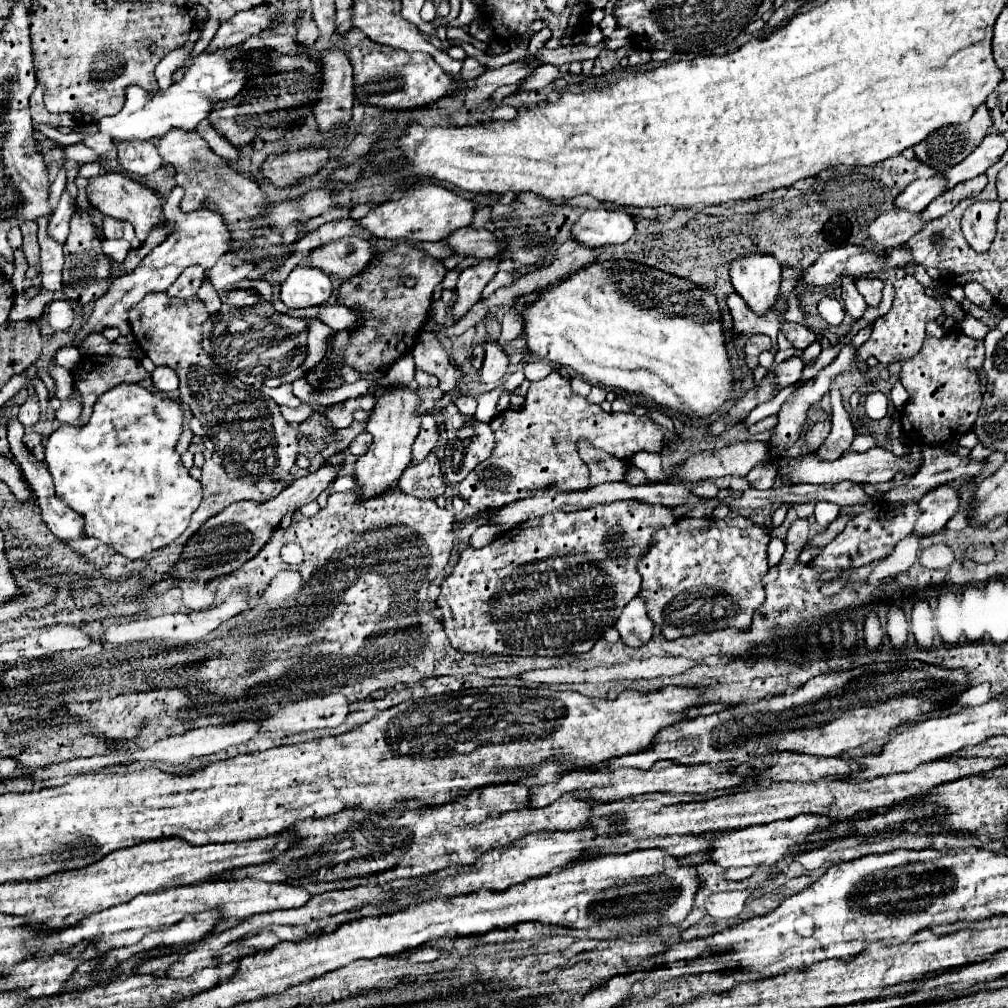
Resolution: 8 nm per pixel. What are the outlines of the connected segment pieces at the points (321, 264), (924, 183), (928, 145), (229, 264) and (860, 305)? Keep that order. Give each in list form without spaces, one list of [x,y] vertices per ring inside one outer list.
[[[347,236],[309,250],[307,258],[327,276],[339,276],[341,280],[349,280],[353,278],[353,274],[365,270],[365,266],[373,258],[373,250],[375,246],[371,242],[361,240],[357,236]]]
[[[939,174],[927,180],[915,180],[893,200],[893,208],[921,212],[933,198],[937,198],[937,194],[943,194],[943,192],[945,192],[945,182]]]
[[[981,104],[969,122],[939,128],[933,134],[929,134],[923,142],[913,146],[915,156],[919,162],[935,170],[955,166],[979,146],[989,126],[991,126],[989,108],[987,104]]]
[[[227,252],[223,254],[213,268],[205,272],[205,276],[211,278],[215,290],[223,290],[233,282],[239,282],[249,276],[249,272],[255,268],[253,262],[243,260],[237,252]]]
[[[843,276],[843,278],[841,278],[841,286],[843,286],[843,304],[845,304],[845,312],[847,312],[855,322],[861,320],[863,314],[865,314],[865,310],[867,310],[867,304],[865,304],[863,296],[857,292],[853,278]]]

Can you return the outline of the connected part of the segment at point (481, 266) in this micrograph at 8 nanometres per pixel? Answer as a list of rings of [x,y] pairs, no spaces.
[[[483,258],[475,266],[469,266],[461,270],[457,288],[455,288],[455,306],[453,306],[453,318],[459,320],[479,298],[487,282],[495,276],[497,272],[499,258]]]

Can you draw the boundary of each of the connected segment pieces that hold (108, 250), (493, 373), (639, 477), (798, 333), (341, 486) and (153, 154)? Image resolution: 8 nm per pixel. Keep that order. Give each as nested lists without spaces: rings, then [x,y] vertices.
[[[123,238],[104,239],[102,241],[102,251],[110,256],[114,262],[123,262],[128,251],[131,249],[129,243]]]
[[[489,342],[485,346],[483,366],[481,366],[481,370],[477,370],[479,380],[483,384],[493,384],[493,382],[503,378],[503,374],[507,372],[507,366],[509,366],[509,358],[503,352],[503,348],[499,344],[495,344],[495,342]]]
[[[627,466],[627,472],[625,472],[625,476],[623,476],[623,482],[625,484],[631,484],[631,486],[639,486],[639,484],[653,484],[647,476],[645,476],[645,472],[641,472],[641,468],[637,468],[637,466]]]
[[[786,321],[783,324],[783,328],[781,328],[781,332],[783,332],[785,338],[787,338],[795,348],[799,348],[799,350],[807,348],[809,344],[813,344],[813,342],[817,340],[817,336],[813,334],[813,331],[809,330],[807,326],[803,326],[803,324]]]
[[[353,476],[338,477],[330,486],[332,492],[350,492],[357,488],[355,478]]]
[[[151,140],[145,142],[125,142],[117,146],[119,166],[131,172],[133,176],[147,176],[161,168],[163,158],[157,154],[157,148]]]

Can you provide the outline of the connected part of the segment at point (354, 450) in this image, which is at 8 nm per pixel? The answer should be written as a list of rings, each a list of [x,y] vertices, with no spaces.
[[[361,432],[361,434],[357,434],[357,438],[349,444],[349,452],[351,452],[353,456],[361,456],[361,454],[365,454],[365,450],[369,448],[369,442],[371,442],[369,432]]]

